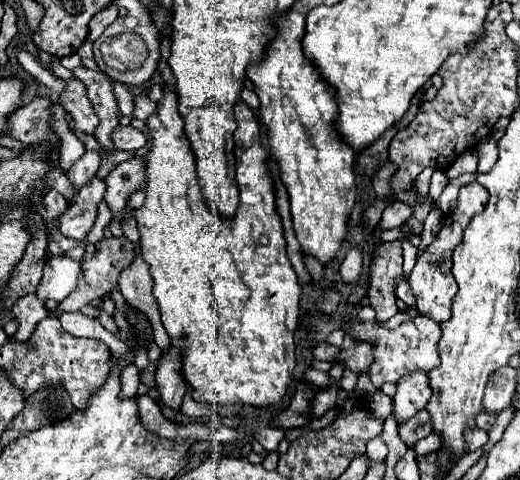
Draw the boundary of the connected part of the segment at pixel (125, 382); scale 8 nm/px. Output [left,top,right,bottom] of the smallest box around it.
[120,365,140,399]

